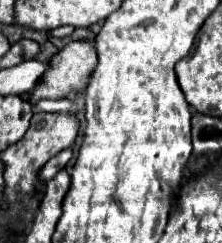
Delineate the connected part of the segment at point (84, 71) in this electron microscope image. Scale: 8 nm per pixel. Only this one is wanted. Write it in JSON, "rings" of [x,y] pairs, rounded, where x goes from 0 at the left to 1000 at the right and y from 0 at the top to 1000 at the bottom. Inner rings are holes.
{"rings":[[[423,152],[369,169],[315,169],[279,193],[225,251],[198,309],[162,333],[153,366],[135,374],[135,432],[162,432],[189,407],[333,407],[351,383],[387,374],[387,350],[432,284],[441,218],[423,210]]]}

